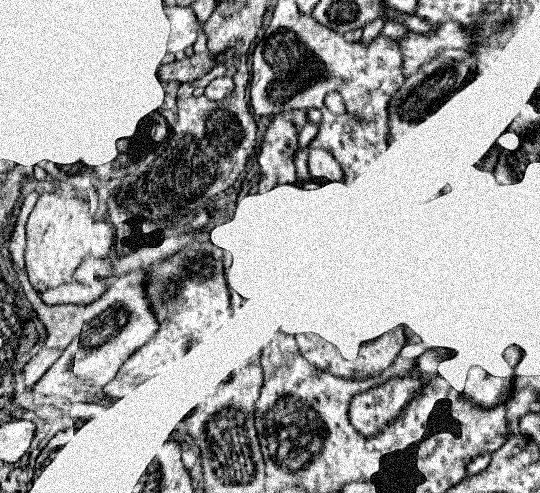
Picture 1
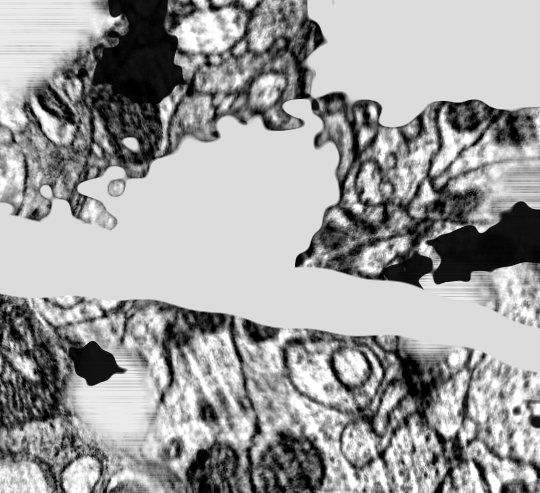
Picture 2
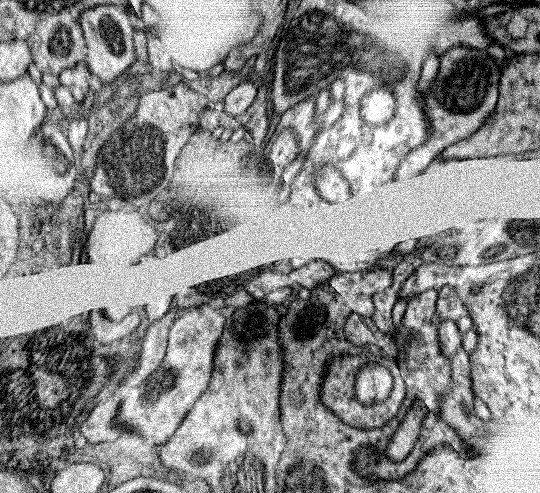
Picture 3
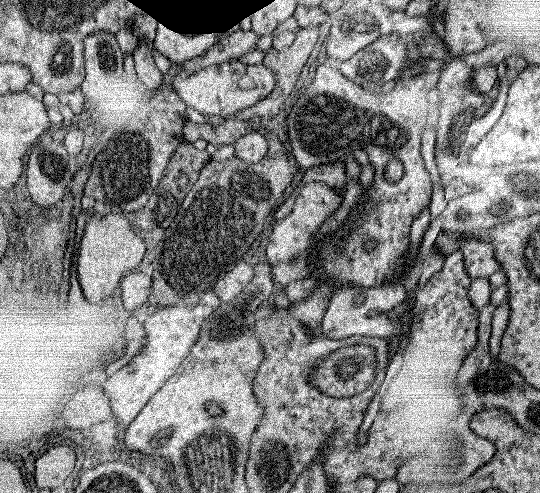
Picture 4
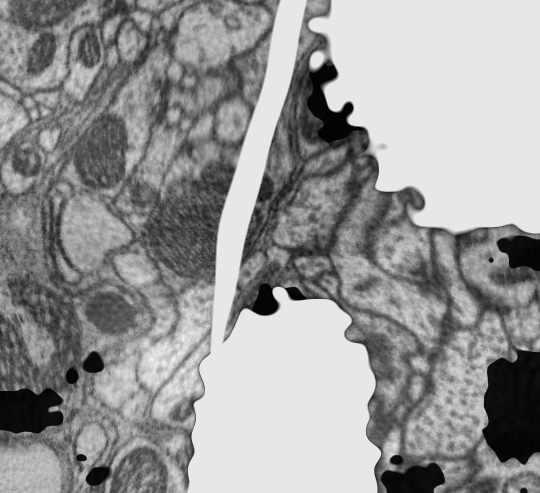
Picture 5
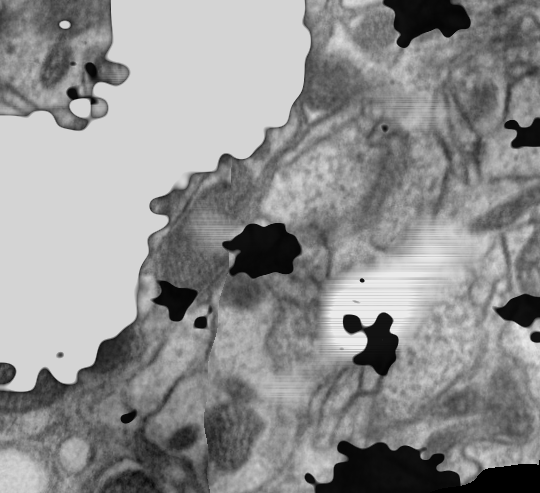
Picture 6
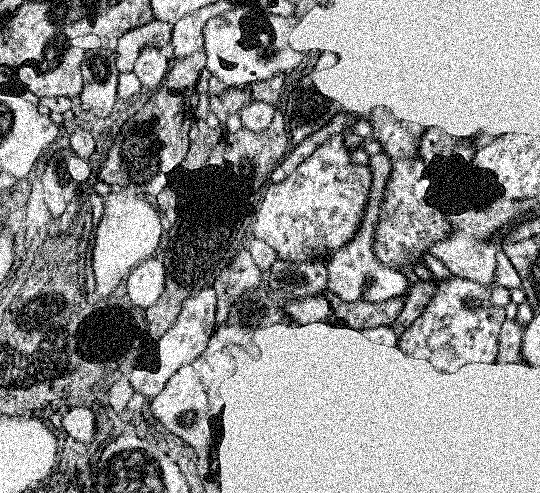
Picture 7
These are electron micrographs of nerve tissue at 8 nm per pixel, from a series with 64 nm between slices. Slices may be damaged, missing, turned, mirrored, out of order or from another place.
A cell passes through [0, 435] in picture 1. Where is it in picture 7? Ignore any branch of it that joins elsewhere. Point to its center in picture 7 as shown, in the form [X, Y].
[80, 422]

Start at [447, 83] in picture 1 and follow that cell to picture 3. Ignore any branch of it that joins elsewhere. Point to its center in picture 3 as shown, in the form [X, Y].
[469, 87]

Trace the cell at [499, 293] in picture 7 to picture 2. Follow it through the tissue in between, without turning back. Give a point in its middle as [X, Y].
[453, 356]

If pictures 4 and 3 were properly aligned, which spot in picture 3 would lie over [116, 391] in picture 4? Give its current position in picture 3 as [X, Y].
[148, 405]

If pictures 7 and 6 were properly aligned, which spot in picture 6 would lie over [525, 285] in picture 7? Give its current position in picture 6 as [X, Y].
[512, 271]

